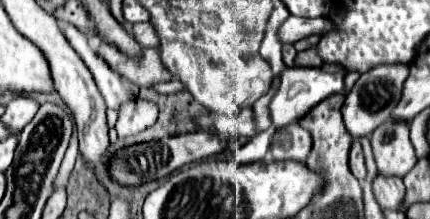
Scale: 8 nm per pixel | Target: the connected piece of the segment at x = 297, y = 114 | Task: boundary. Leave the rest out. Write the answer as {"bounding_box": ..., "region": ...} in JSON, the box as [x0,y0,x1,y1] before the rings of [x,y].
{"bounding_box":[261,46,347,128],"region":[[[261,46],[261,56],[271,64],[275,76],[281,76],[281,84],[277,94],[273,96],[269,110],[271,110],[271,120],[277,128],[283,128],[291,122],[297,122],[301,116],[305,116],[315,104],[319,104],[321,100],[325,100],[327,96],[335,94],[335,92],[345,92],[345,76],[347,70],[343,70],[343,66],[335,66],[335,64],[323,64],[317,68],[307,68],[307,66],[295,66],[295,68],[287,68],[281,60],[281,54],[275,52],[275,48],[263,48]]]}

